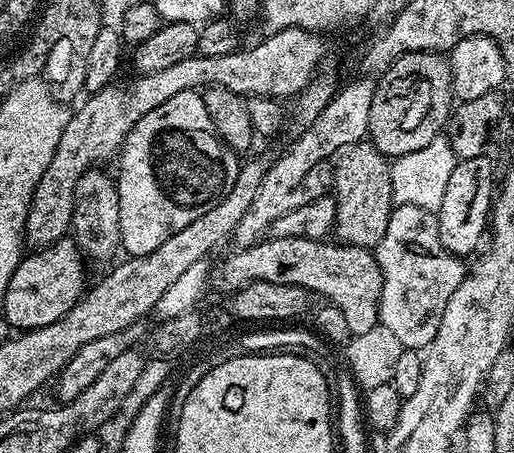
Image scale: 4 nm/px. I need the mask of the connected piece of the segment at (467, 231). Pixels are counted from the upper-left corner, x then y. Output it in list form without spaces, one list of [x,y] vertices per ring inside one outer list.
[[[483,155],[476,159],[458,161],[457,164],[455,164],[452,175],[448,179],[448,187],[444,187],[444,203],[440,203],[436,214],[438,218],[440,243],[449,253],[463,259],[469,258],[469,253],[472,252],[481,241],[483,244],[484,238],[488,233],[492,202],[496,196],[496,173],[494,177],[494,165],[488,158],[489,156]]]

